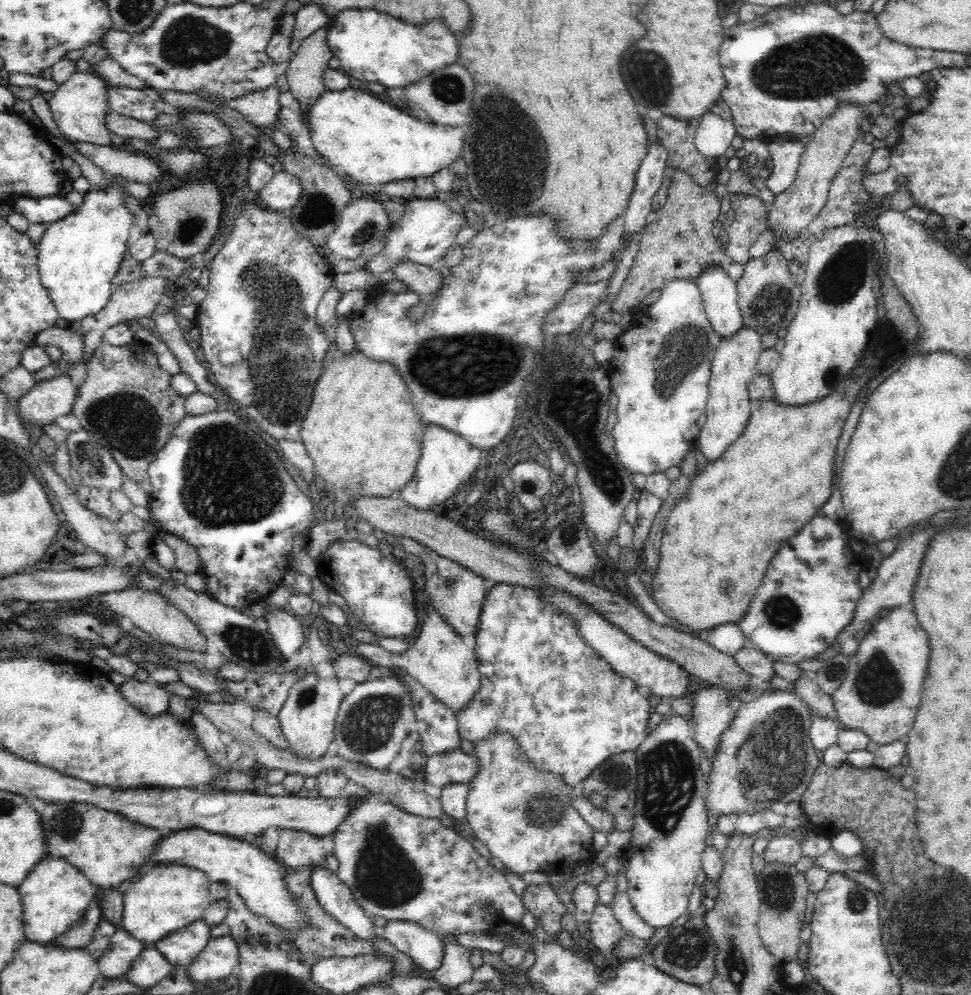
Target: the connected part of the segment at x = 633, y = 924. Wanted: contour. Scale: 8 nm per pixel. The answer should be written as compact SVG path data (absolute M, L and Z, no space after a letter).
M627 891L614 892L614 898L612 898L610 907L624 931L630 930L634 936L637 936L643 941L652 936L655 928L647 925L646 922L642 921L642 918L636 914Z

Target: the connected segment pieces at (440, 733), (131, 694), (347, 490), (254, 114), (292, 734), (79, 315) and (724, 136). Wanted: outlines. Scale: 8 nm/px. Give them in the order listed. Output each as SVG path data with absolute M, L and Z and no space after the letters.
M392 668L397 676L407 681L416 713L416 726L420 742L418 748L432 756L460 750L457 713L440 702L424 685L409 677L402 669Z
M130 677L118 685L118 691L130 704L148 716L158 716L168 711L170 695L162 685Z
M353 351L342 358L333 358L334 361L328 364L328 368L322 372L322 376L318 378L316 382L316 388L314 388L314 398L312 398L312 404L306 412L306 418L304 418L301 429L299 432L299 438L306 451L313 461L316 475L318 475L326 484L327 488L332 489L332 498L336 502L341 502L341 514L347 516L350 521L354 518L354 504L361 497L376 497L376 498L388 498L396 497L398 492L406 486L407 482L410 482L412 476L414 476L419 457L421 456L421 444L424 436L424 424L421 422L420 415L415 410L414 404L411 402L410 390L407 388L406 383L402 379L401 374L390 363L381 361L377 362L371 358L366 357L361 351Z
M272 87L265 91L254 91L249 95L237 99L229 99L226 104L241 112L246 121L258 128L272 125L277 122L279 116L278 87Z
M308 673L298 677L296 684L288 690L284 704L278 710L277 719L288 743L287 748L294 755L313 761L332 751L339 706L346 693L340 690L339 681L336 677L322 678L318 673Z
M112 183L102 189L91 187L74 213L47 226L36 245L36 268L40 284L46 289L60 319L76 327L108 304L110 281L126 250L132 225L132 215L124 205L123 190Z
M709 111L699 120L694 144L700 154L717 158L730 148L734 136L736 131L733 122Z

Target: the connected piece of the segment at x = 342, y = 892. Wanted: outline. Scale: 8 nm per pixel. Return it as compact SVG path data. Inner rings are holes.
M314 867L311 887L316 893L318 902L338 922L361 940L373 943L373 939L381 938L381 934L353 897L352 891L337 876L326 868Z

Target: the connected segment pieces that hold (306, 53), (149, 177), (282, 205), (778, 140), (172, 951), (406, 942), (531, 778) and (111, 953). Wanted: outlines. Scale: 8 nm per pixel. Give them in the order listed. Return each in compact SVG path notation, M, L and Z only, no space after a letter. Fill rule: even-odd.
M328 25L305 38L285 72L289 92L300 102L301 116L306 126L308 120L305 117L310 112L309 108L326 92L322 74L328 68L328 60L332 58L326 40L327 30Z
M62 134L59 138L94 162L100 170L104 170L107 176L122 176L130 182L140 182L140 184L150 184L160 176L158 165L152 161L151 157L134 152L127 147L83 143L71 140Z
M280 171L266 187L257 192L255 202L270 211L289 212L301 199L302 191L303 188L297 176Z
M776 135L768 142L770 153L770 177L765 180L767 188L775 195L786 192L793 185L801 163L802 153L806 144L802 143L800 136Z
M203 919L197 920L192 926L186 926L172 932L166 938L156 940L152 946L160 950L160 954L170 964L192 964L198 953L208 944L212 938L211 928Z
M387 920L383 938L400 952L408 954L424 970L436 970L442 962L440 935L411 920Z
M498 733L475 744L475 756L479 760L478 774L469 782L468 824L476 833L480 843L486 845L493 858L504 863L508 871L523 876L529 872L541 872L546 875L564 874L577 866L590 862L596 851L592 848L593 829L571 806L569 797L580 792L579 788L570 789L558 776L548 771L538 771L526 761L512 735Z
M119 927L110 941L110 946L97 960L97 966L106 978L118 978L120 974L126 974L130 970L130 964L143 950L142 941L136 940Z

